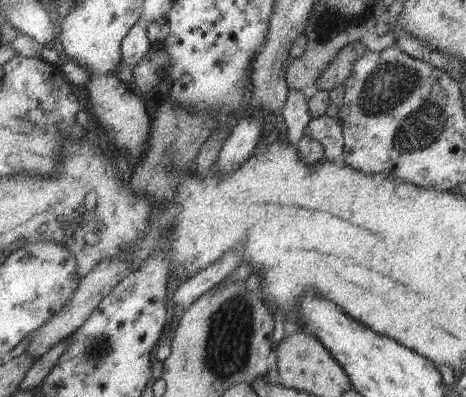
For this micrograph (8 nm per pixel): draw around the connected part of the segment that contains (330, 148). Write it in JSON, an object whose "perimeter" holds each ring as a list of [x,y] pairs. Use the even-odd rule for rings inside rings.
{"perimeter":[[[323,115],[315,119],[311,118],[304,127],[304,134],[322,146],[327,161],[334,165],[344,165],[342,126],[337,117]]]}

